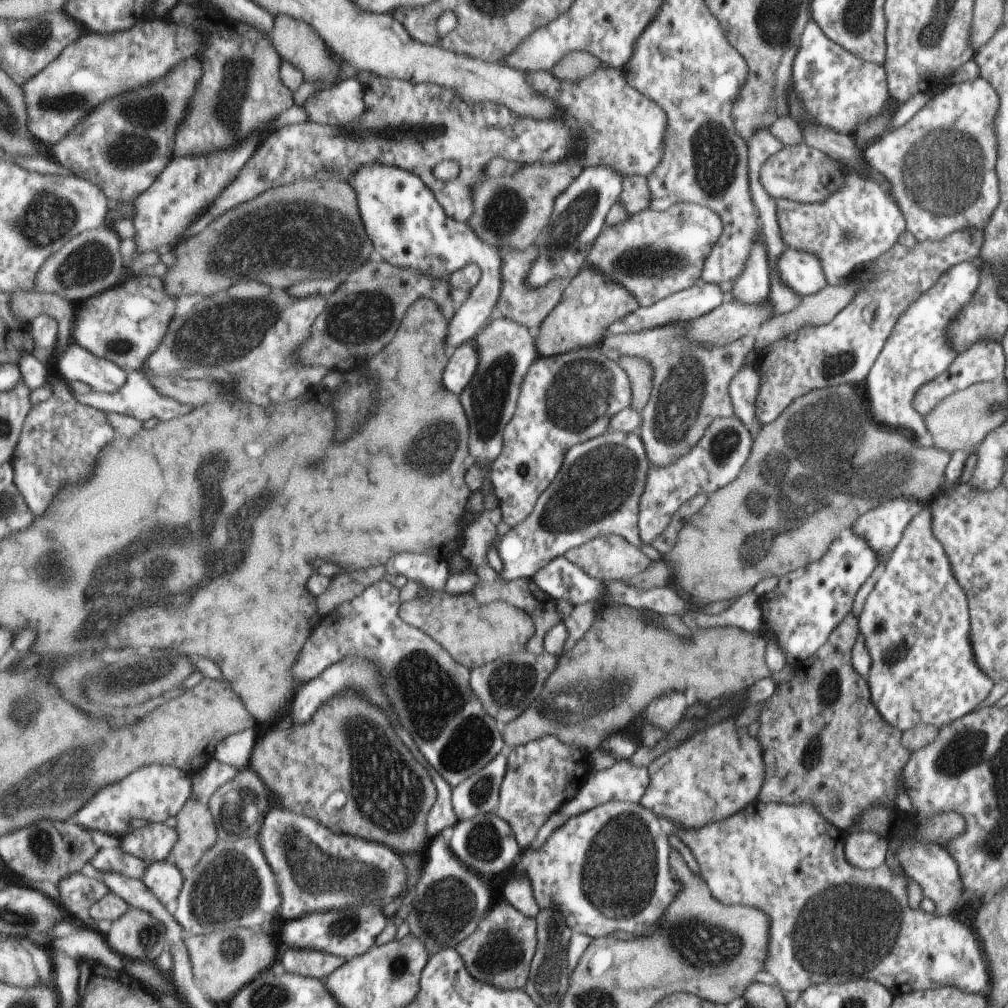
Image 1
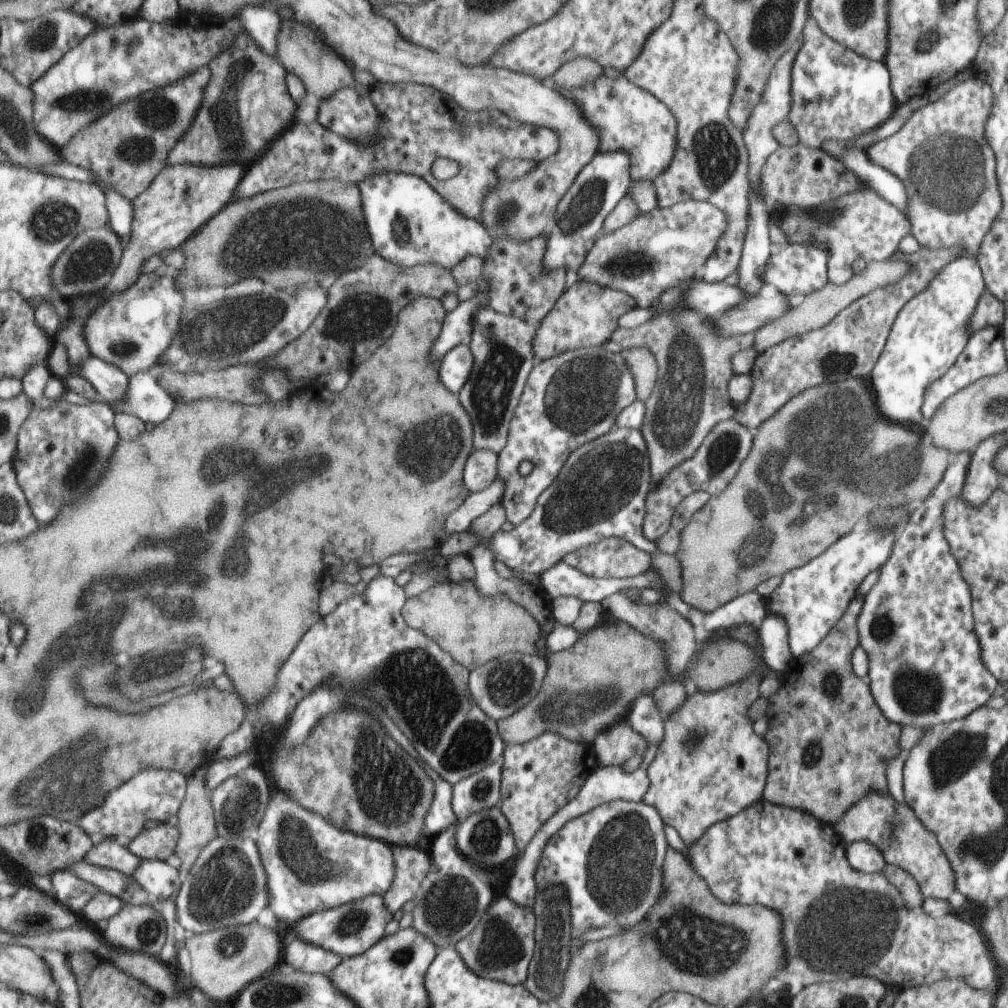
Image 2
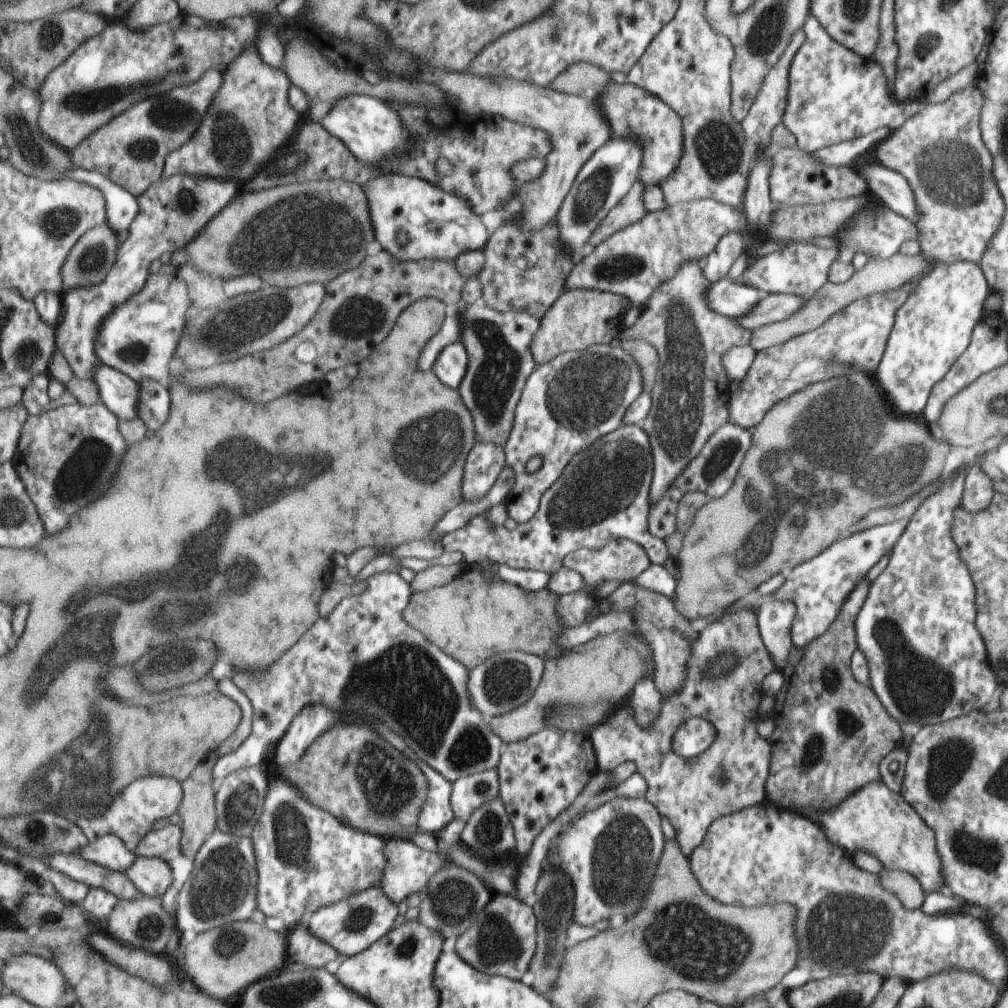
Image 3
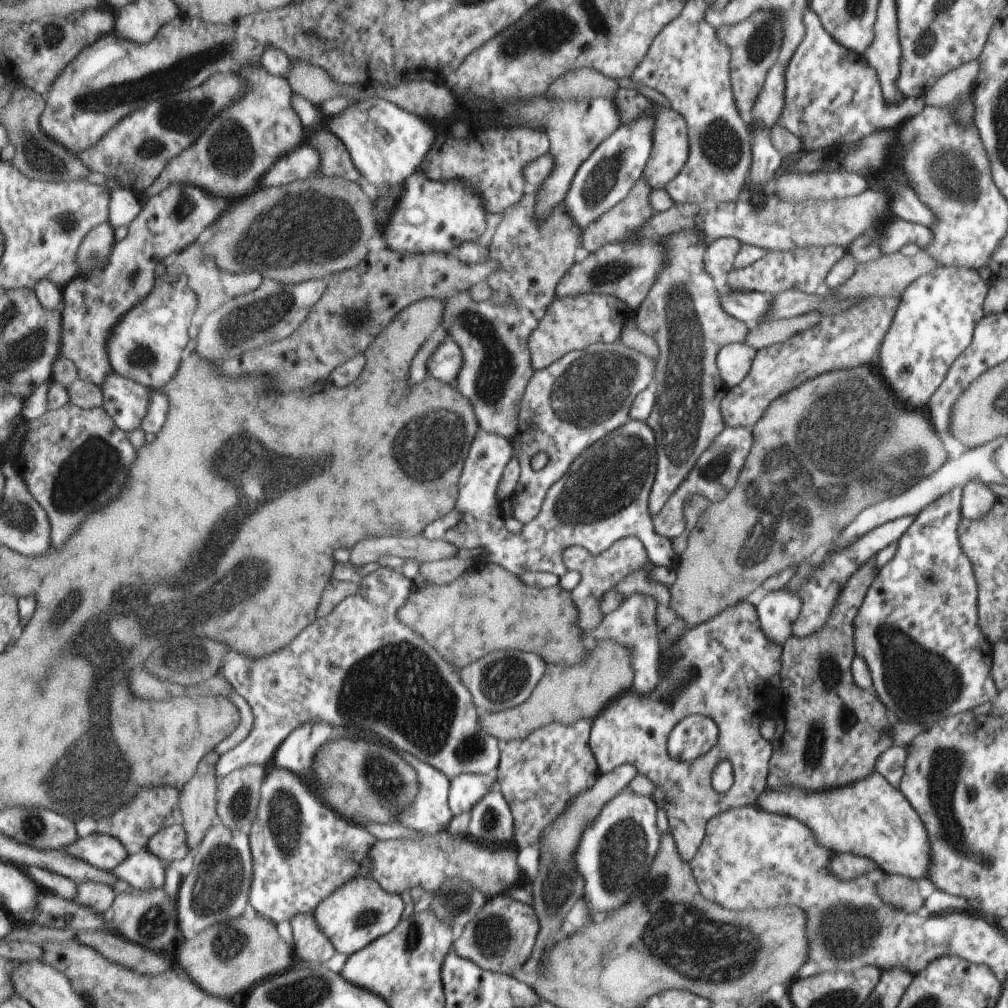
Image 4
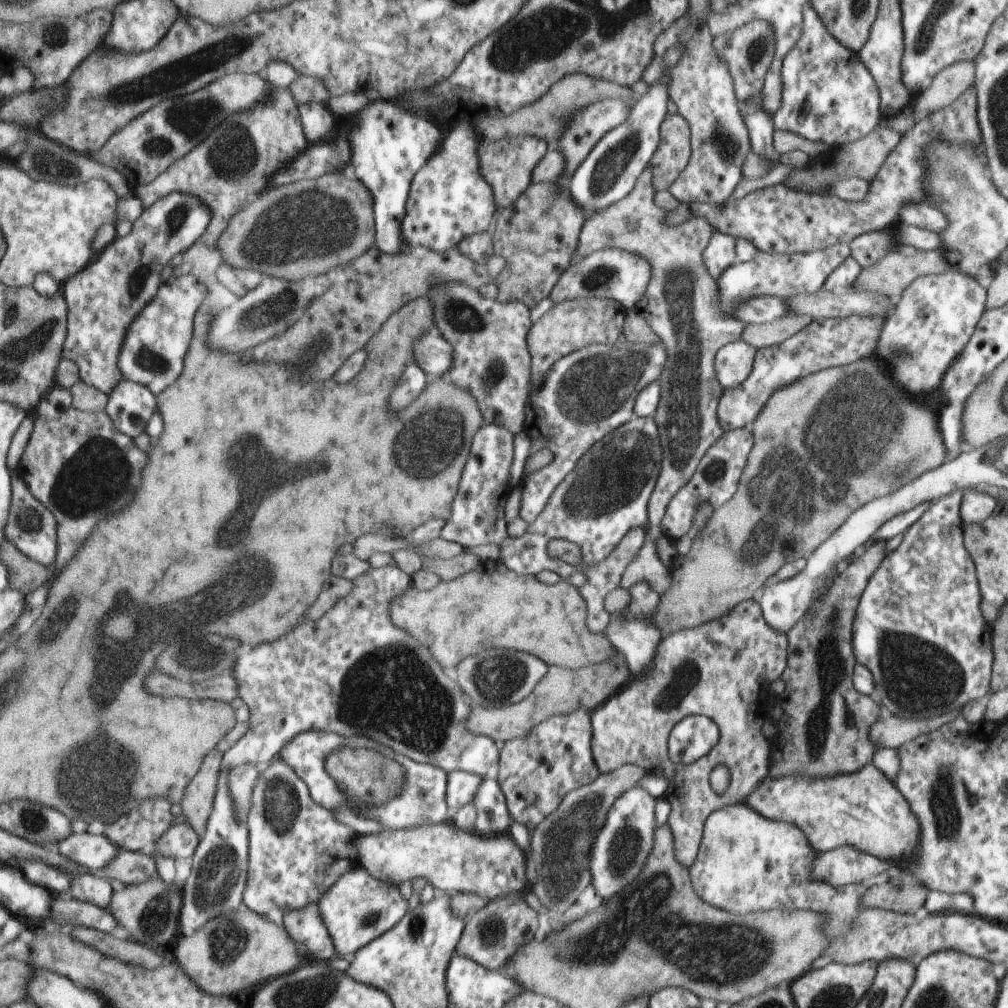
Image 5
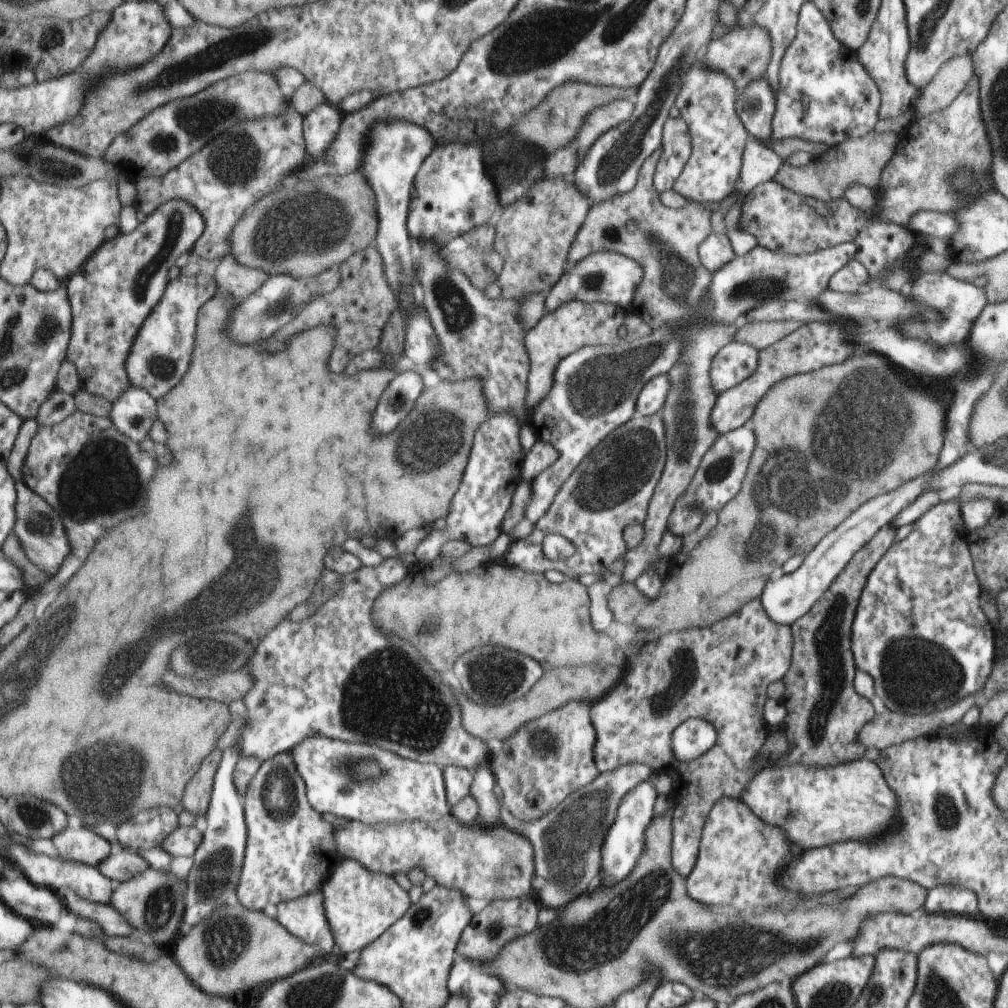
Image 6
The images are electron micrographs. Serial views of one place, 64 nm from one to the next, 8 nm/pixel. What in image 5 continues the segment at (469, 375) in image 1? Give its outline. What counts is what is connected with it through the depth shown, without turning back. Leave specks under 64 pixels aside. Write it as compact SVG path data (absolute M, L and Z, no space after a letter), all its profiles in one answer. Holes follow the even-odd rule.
M429 330L413 342L410 360L415 361L425 374L438 376L439 381L443 381L452 369L452 352L452 346L441 335Z

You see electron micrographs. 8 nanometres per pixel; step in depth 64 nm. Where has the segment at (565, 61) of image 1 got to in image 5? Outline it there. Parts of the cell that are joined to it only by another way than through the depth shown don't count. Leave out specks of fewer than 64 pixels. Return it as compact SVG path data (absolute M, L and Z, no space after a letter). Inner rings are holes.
M567 73L557 82L554 82L533 104L522 106L507 116L503 115L495 118L494 116L485 116L479 122L482 140L495 142L511 138L517 135L531 135L543 139L547 143L548 151L556 150L556 138L566 127L570 116L588 105L590 102L603 99L627 98L629 90L627 87L600 79L599 77L589 77L585 73Z

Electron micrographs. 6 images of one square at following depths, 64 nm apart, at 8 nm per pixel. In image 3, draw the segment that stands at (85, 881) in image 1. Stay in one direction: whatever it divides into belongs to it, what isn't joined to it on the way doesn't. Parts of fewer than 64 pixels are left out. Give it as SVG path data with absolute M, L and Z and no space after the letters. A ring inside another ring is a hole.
M51 868L46 869L39 876L38 884L44 882L50 882L59 896L74 905L82 905L92 889L90 885L75 880L71 875Z

